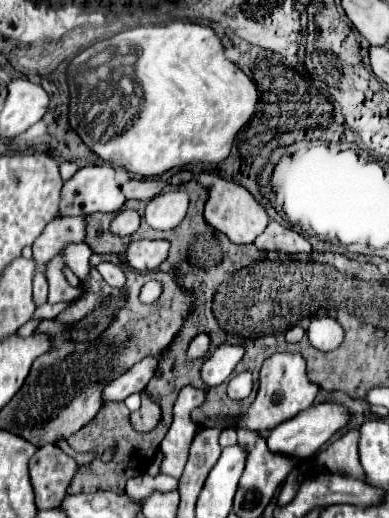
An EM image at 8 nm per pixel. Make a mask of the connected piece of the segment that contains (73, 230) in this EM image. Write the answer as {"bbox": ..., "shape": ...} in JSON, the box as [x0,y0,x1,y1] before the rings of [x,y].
{"bbox":[32,216,88,318],"shape":[[[88,216],[82,218],[56,218],[52,220],[44,232],[36,238],[32,244],[34,250],[34,262],[36,262],[36,274],[34,274],[34,300],[38,302],[38,308],[34,316],[40,318],[56,318],[62,310],[70,306],[70,302],[60,302],[54,306],[46,306],[48,296],[48,280],[46,280],[46,266],[48,262],[66,248],[66,244],[72,242],[86,242],[86,226]]]}

